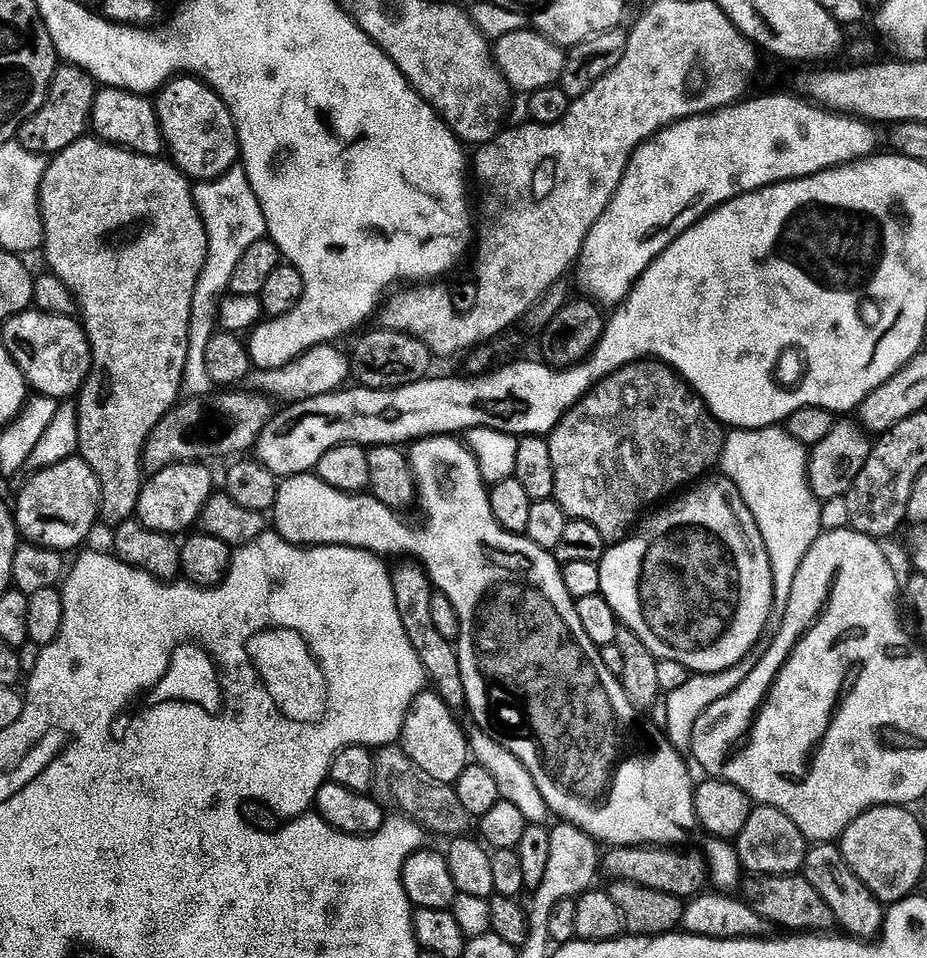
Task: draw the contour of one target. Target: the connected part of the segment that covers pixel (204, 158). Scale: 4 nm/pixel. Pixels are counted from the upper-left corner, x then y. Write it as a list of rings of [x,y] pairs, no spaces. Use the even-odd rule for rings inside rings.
[[[173,78],[160,89],[155,97],[157,113],[162,121],[162,127],[166,133],[167,141],[171,144],[171,152],[176,154],[175,163],[181,172],[193,181],[216,181],[224,177],[231,168],[237,165],[236,158],[240,154],[240,140],[236,137],[237,119],[229,108],[227,101],[207,83],[202,84],[201,79],[188,78],[192,80],[180,80],[184,78]]]

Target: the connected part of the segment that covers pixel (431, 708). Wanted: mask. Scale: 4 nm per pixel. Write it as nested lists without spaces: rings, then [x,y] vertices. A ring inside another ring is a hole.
[[[426,690],[421,693],[420,697],[418,697],[415,703],[414,711],[411,720],[409,721],[408,731],[406,734],[406,740],[408,736],[409,756],[407,759],[411,761],[411,763],[417,764],[422,770],[426,770],[426,774],[430,774],[430,778],[438,778],[438,782],[442,782],[443,784],[455,785],[457,782],[464,780],[466,773],[468,772],[466,771],[468,768],[468,763],[470,763],[471,760],[474,760],[474,748],[471,748],[471,746],[468,745],[468,736],[466,733],[464,733],[463,726],[456,721],[456,718],[458,718],[457,713],[453,711],[453,709],[445,702],[443,697],[440,696],[440,693],[438,693],[436,690]]]

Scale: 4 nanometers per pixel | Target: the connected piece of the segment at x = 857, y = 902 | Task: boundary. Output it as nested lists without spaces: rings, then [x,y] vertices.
[[[820,842],[809,851],[806,875],[822,898],[826,898],[835,923],[844,927],[841,929],[856,938],[876,938],[881,935],[886,923],[886,908],[880,905],[881,897],[852,869],[844,851],[835,843]]]

